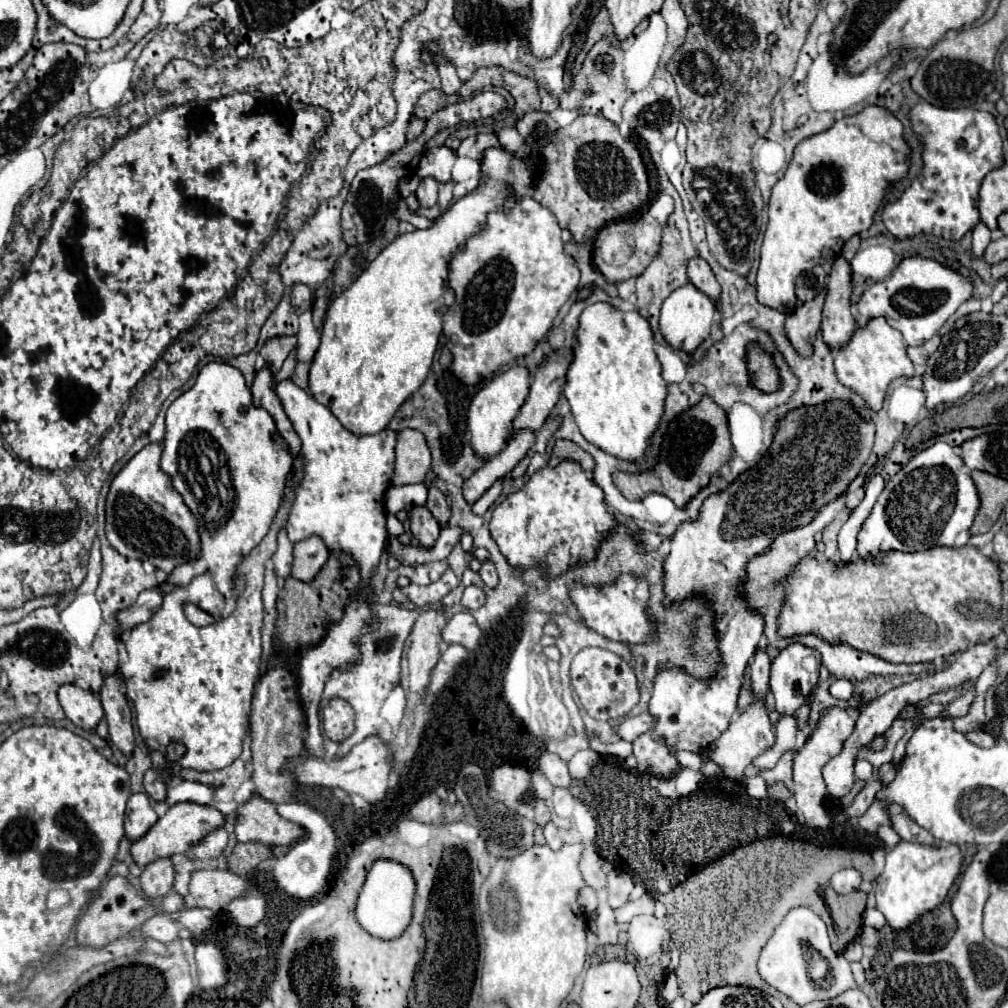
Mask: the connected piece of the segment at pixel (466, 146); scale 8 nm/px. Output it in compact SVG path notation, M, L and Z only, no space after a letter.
M476 134L476 136L468 136L462 140L460 148L456 150L458 156L468 156L474 160L480 160L482 150L488 146L500 146L494 134Z

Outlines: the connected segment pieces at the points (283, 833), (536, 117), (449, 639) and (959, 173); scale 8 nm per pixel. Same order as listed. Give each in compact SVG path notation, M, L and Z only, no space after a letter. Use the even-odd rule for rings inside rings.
M254 794L248 802L238 806L236 814L236 838L238 842L262 842L266 846L290 846L306 832L298 824L284 820L270 800Z
M542 110L528 112L528 114L520 116L520 118L518 118L518 122L516 122L516 130L518 130L522 136L530 136L530 134L532 134L532 130L534 130L540 122L544 122L544 124L548 126L548 134L550 134L550 136L558 130L558 124L550 118L550 114L542 112Z
M460 612L448 618L442 638L446 644L460 644L468 650L474 650L480 640L480 628L476 626L476 620L468 612Z
M920 102L918 106L912 108L910 112L910 120L914 126L914 132L918 132L922 136L924 142L924 170L922 174L910 184L910 188L900 196L900 200L896 204L888 204L884 208L882 220L886 224L886 228L896 236L896 238L908 238L914 236L918 232L930 232L936 236L944 236L944 238L952 238L952 240L960 240L968 230L972 230L978 220L978 188L982 178L1002 166L1004 158L1002 158L1002 138L1000 138L1000 130L996 124L996 118L990 112L984 110L976 110L976 108L936 108L934 104L928 102Z

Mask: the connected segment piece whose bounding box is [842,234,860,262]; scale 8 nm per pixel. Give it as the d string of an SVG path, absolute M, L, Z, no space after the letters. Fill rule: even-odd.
M856 234L856 236L852 236L852 238L846 242L846 246L844 246L844 250L842 250L842 256L850 262L850 260L854 258L854 254L858 252L858 248L860 248L860 236Z

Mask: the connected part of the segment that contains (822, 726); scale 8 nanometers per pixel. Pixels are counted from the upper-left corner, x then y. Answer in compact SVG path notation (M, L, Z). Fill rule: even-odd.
M828 708L820 718L818 728L812 732L812 736L806 740L806 744L794 756L794 796L796 796L798 808L804 812L806 822L812 828L826 828L826 826L830 826L830 821L835 822L835 819L826 814L826 810L822 806L824 796L826 796L822 768L832 756L836 756L842 750L842 744L852 734L852 730L854 730L854 718L850 712L846 712L842 708Z

